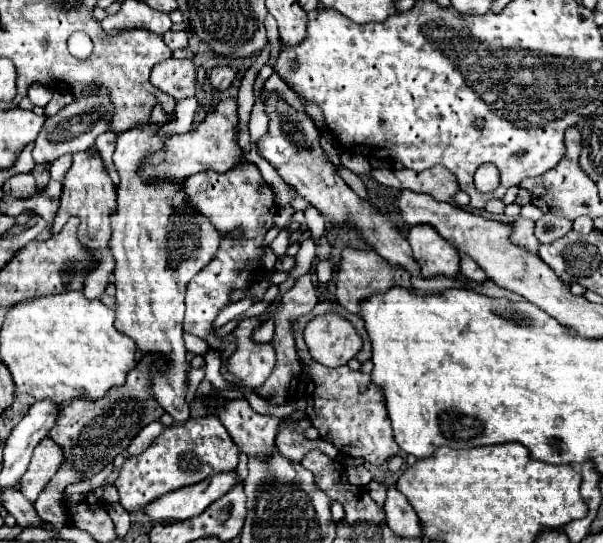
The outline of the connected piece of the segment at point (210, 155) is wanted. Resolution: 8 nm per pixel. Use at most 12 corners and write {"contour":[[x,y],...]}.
{"contour":[[238,101],[146,159],[144,179],[242,167]]}

